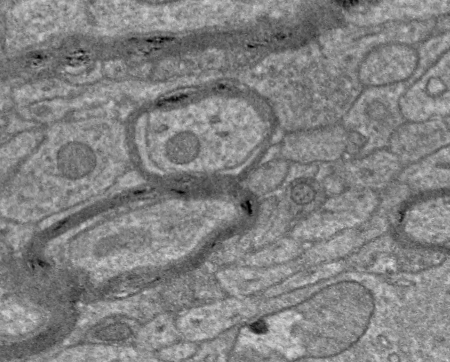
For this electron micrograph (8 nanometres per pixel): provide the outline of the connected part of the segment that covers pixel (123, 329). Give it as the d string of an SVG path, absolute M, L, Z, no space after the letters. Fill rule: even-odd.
M110 316L87 331L82 343L133 345L141 324L130 317Z

